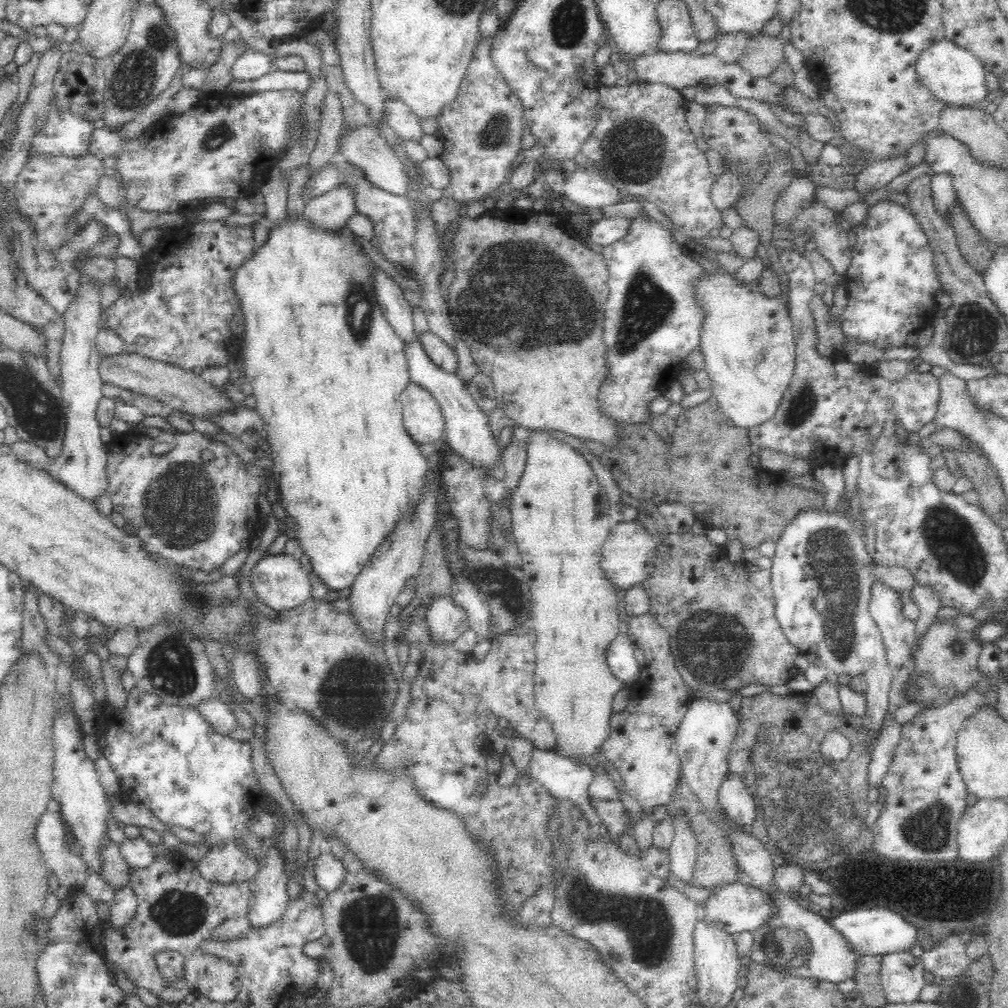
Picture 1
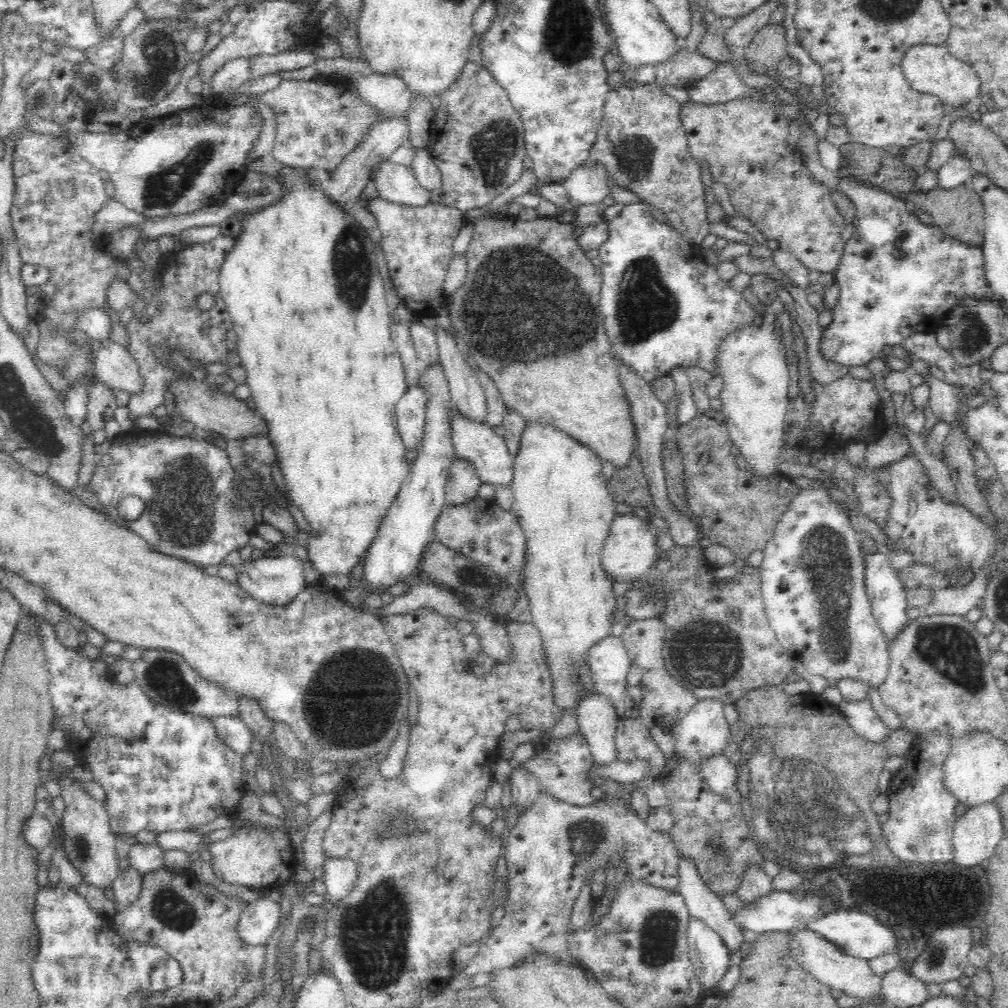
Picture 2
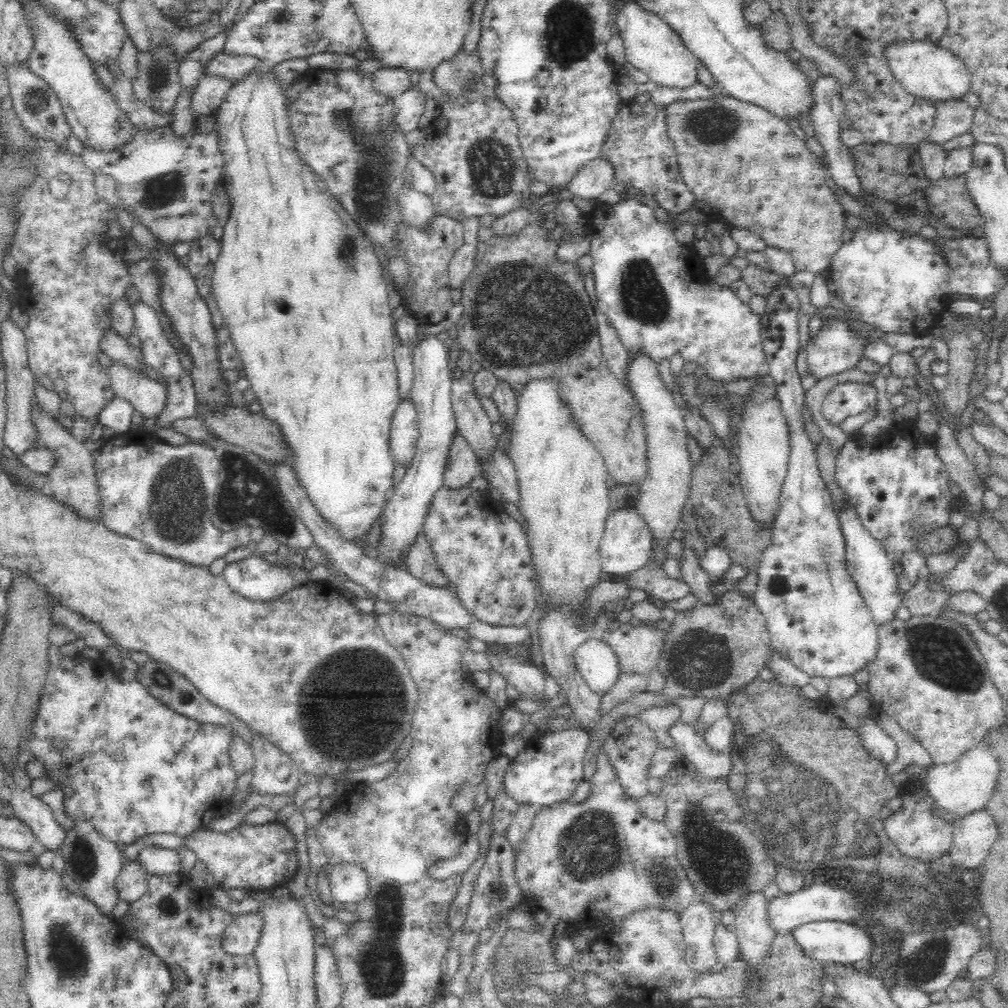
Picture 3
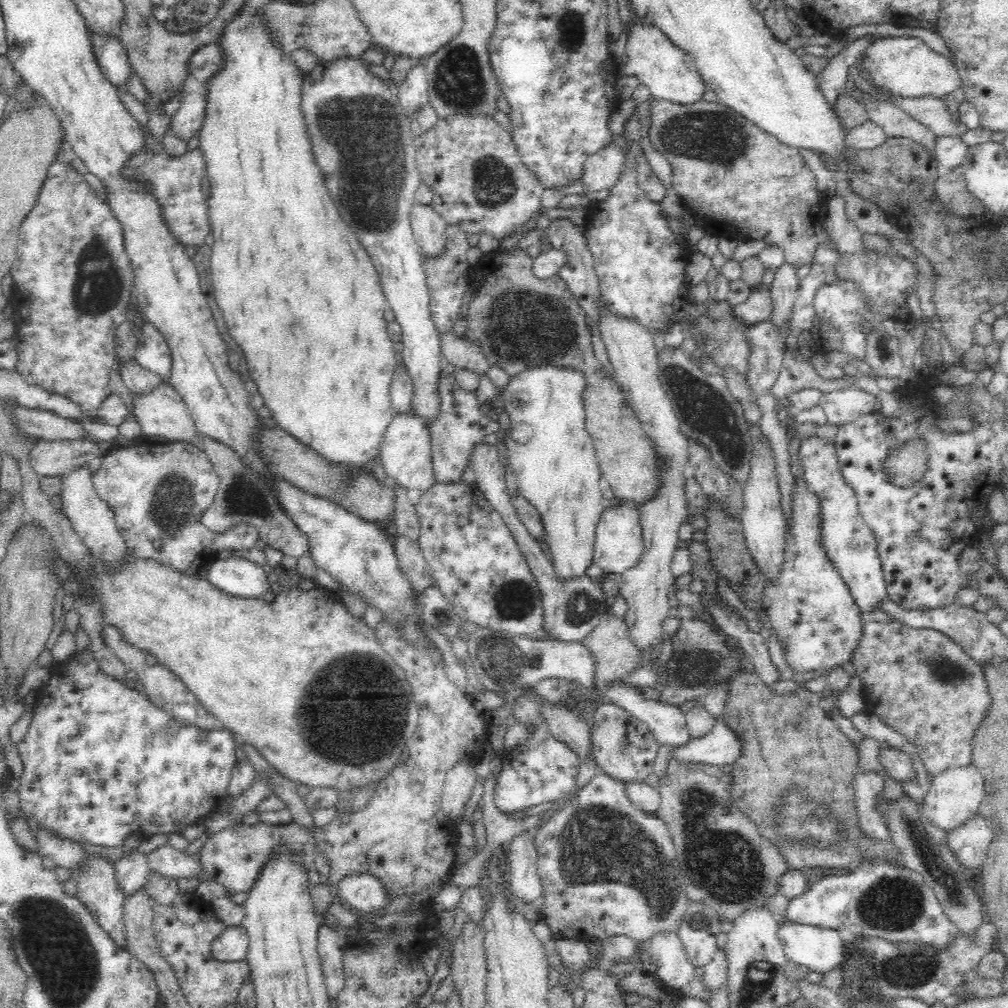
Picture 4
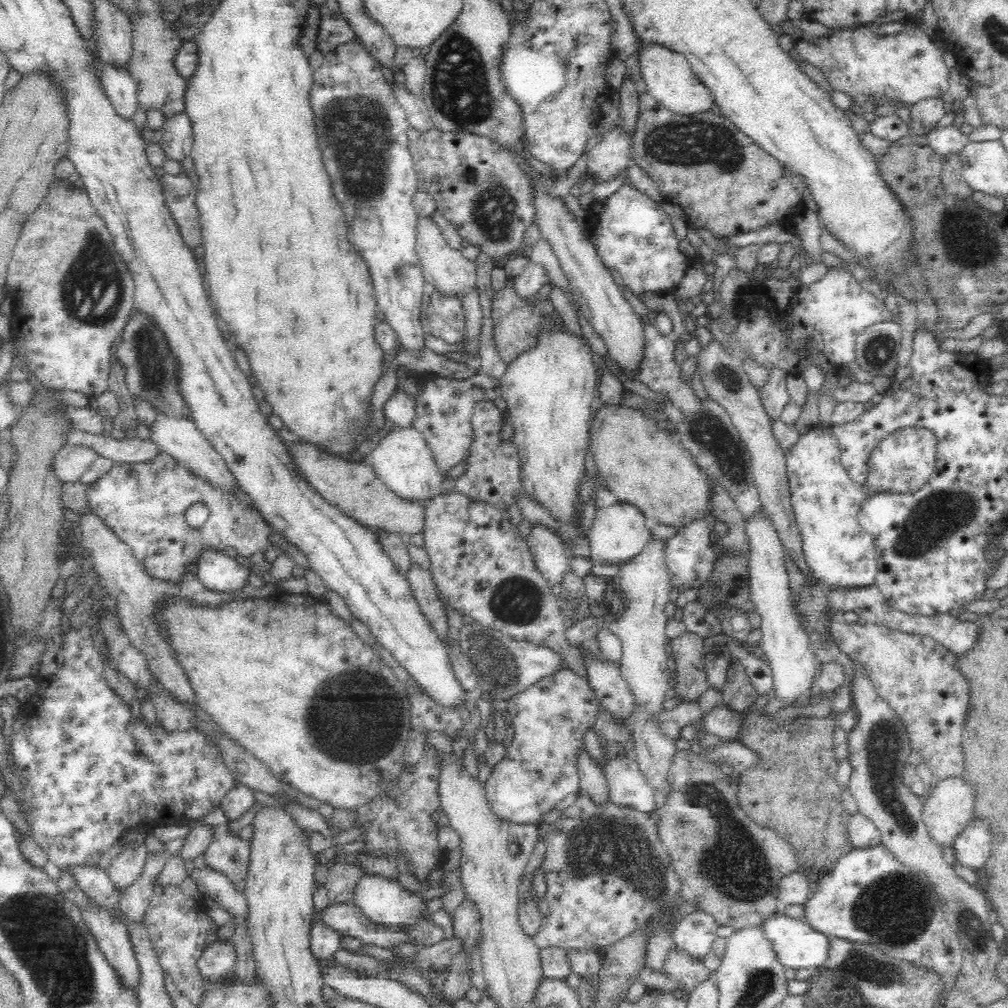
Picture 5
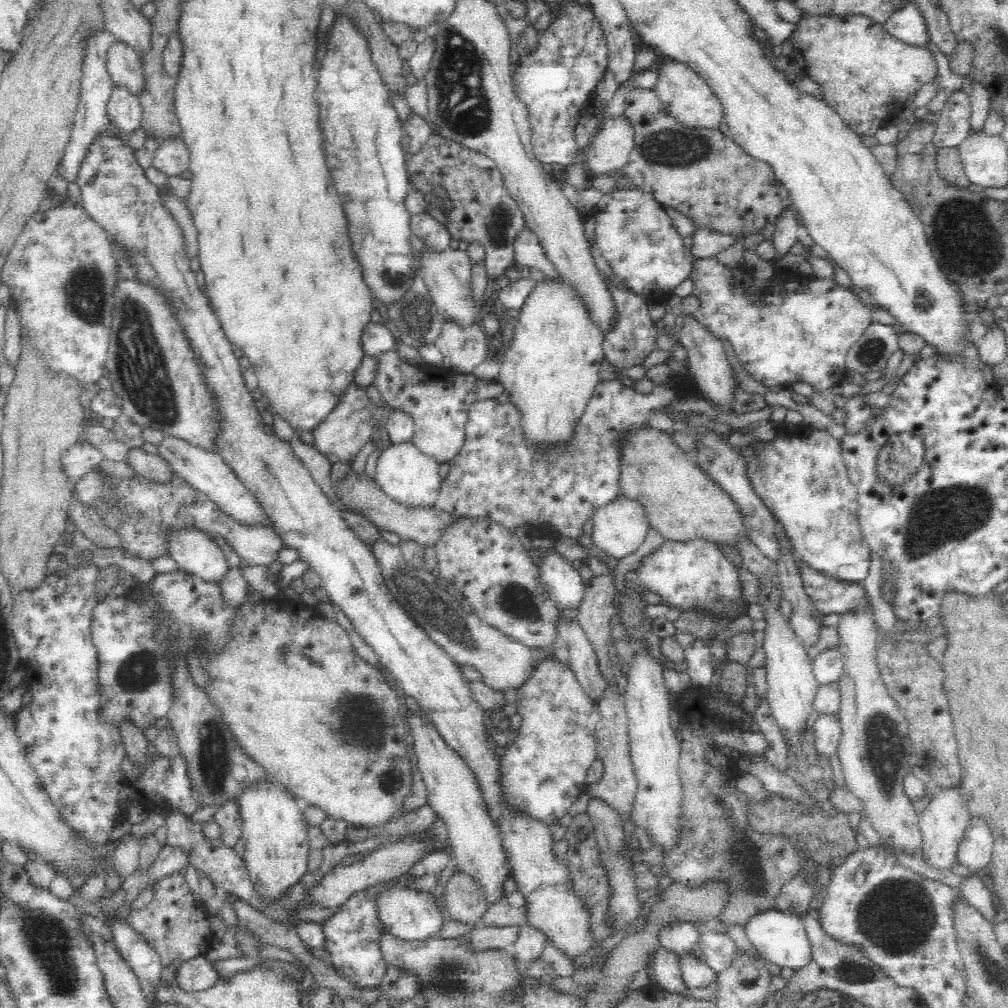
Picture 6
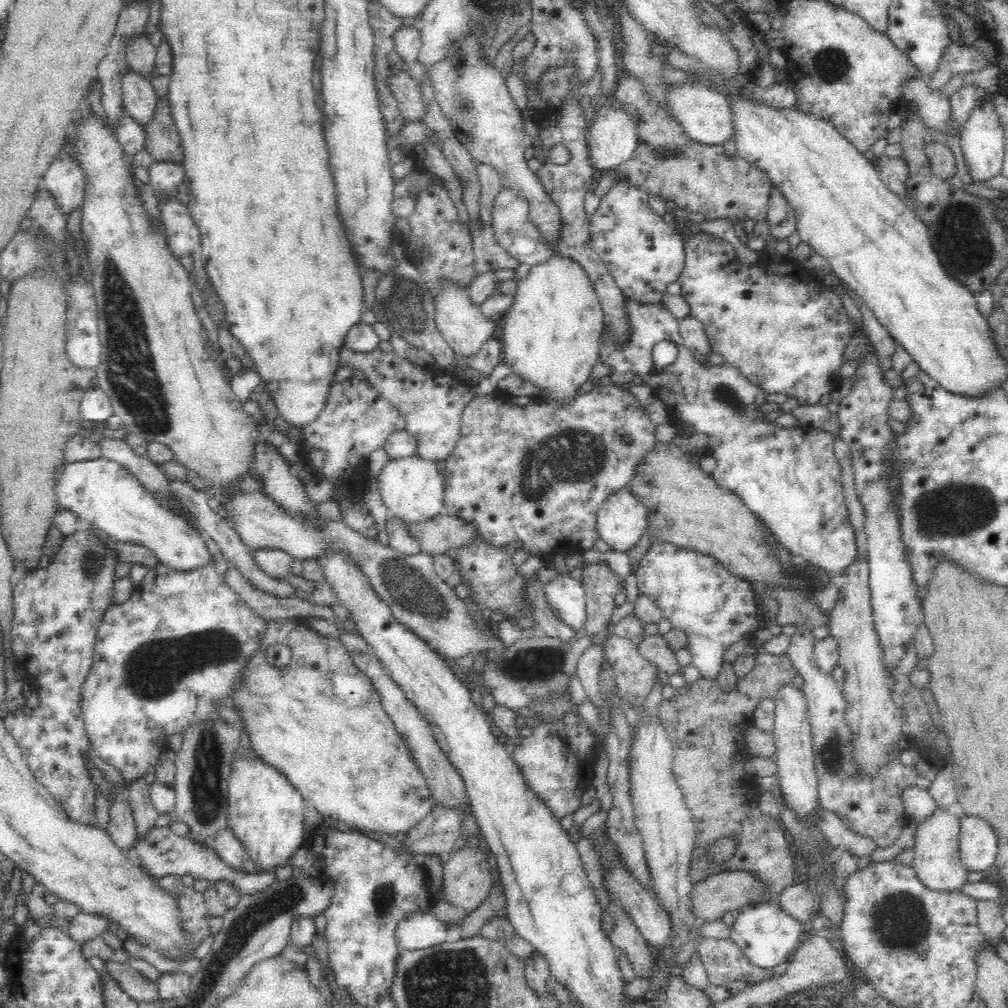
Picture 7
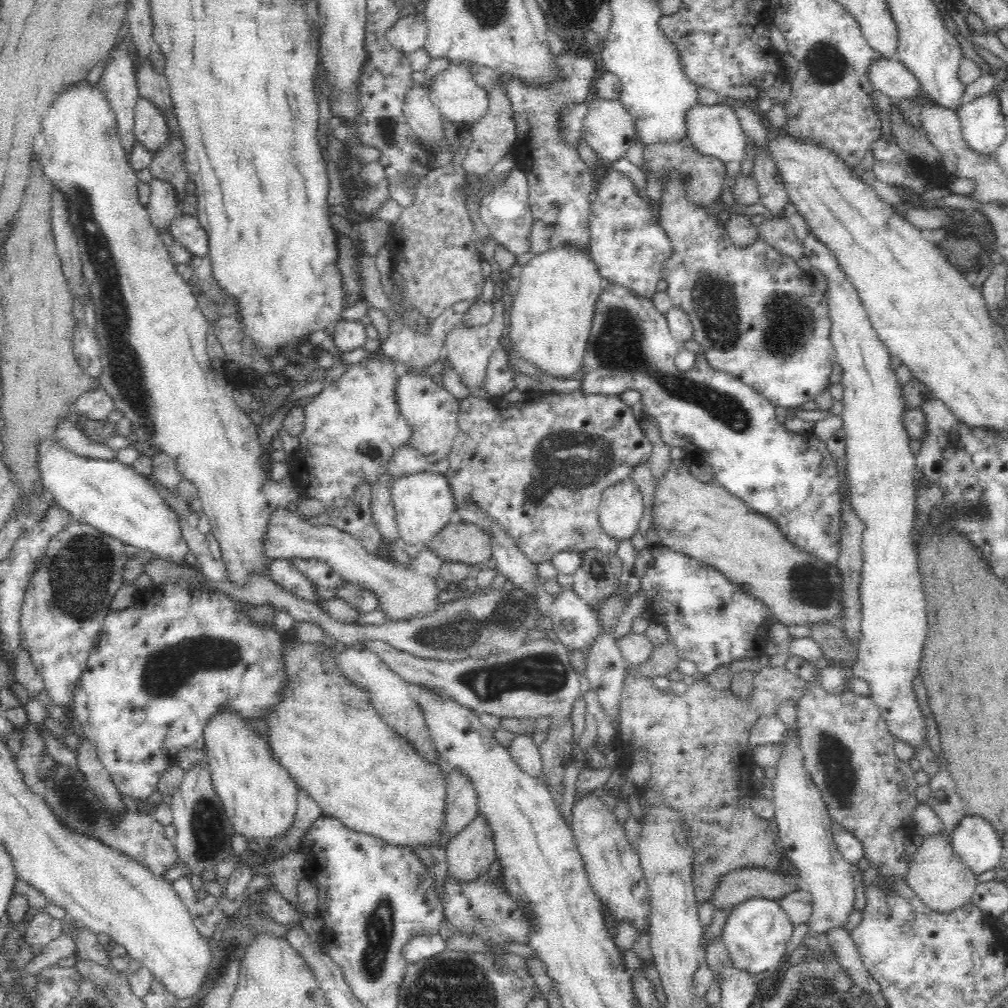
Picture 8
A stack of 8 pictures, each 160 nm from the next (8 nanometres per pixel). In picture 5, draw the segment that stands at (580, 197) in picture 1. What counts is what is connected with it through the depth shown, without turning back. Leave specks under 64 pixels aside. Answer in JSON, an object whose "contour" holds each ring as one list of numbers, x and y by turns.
{"contour":[[613,127,589,149,585,177,591,178,596,184,615,179,629,164,630,144,623,129]]}

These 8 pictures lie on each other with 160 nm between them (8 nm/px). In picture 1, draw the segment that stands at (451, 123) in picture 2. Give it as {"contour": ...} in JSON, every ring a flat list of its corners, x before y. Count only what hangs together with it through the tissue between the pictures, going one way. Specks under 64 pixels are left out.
{"contour":[[480,36,474,50,474,57,470,62,467,74,463,79,458,97,438,118,436,138,442,141,444,152,439,156,444,166,449,169,451,177,448,187,442,196,462,203,470,204,474,201,484,201,488,196,494,196,505,190,507,176,517,165,517,154,521,149,520,141,524,129,524,111,521,99,510,88,506,78,493,62,493,36]]}

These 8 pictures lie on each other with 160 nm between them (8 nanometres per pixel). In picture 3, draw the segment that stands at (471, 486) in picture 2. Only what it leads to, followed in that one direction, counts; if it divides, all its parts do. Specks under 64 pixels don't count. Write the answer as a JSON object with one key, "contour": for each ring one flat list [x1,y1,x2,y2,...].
{"contour":[[456,432,450,444,450,454,446,462,443,486,450,490,458,490,468,486,474,476,480,474,477,458,467,440]]}

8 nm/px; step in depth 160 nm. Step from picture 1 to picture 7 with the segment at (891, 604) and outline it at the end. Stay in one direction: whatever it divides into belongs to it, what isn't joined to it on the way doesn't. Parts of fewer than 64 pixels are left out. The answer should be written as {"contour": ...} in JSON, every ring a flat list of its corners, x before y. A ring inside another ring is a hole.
{"contour":[[630,299,629,308,634,334,624,348,611,344,605,333,602,334,600,361,612,369,609,374,612,382,627,387,632,384,634,376,640,376,654,390,657,398,666,404,672,424,687,423,693,426,695,433,708,436,705,451,716,459,716,468,712,473,716,484,740,495,763,525,804,565,824,571,829,579,842,581,846,570,858,561,860,554,844,496,842,468,834,454,834,436,818,427,804,432,801,426,784,428,764,419,760,406,766,402,766,393,762,388,752,384,737,368,728,364,714,365,712,368,700,366,683,343,678,320,661,303,642,304],[663,340,678,345,678,358,668,366,658,367,654,364,652,348]]}

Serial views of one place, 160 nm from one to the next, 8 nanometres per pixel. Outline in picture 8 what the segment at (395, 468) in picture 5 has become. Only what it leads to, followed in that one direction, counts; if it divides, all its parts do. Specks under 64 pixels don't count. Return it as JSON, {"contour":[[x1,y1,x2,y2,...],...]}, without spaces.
{"contour":[[431,468,391,476,387,489,396,512,398,529,403,536,403,541,408,545,422,546,424,544,426,546,430,537,440,532,448,522,456,518,455,498,447,478]]}

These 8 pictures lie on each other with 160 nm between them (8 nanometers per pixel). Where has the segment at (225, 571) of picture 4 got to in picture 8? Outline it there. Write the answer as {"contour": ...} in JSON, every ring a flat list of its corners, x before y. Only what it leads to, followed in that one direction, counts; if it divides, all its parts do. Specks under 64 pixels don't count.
{"contour":[[55,443,41,445,40,472,44,488,53,494,54,503,63,512,68,513,73,521,88,524,99,532,120,540,131,551,148,551,154,554,154,558,162,558,178,566,186,565,186,556,188,552,191,553,191,549,184,539,176,513,162,500,152,485,140,473,134,471,131,465,122,464,114,459,89,459,76,456]]}

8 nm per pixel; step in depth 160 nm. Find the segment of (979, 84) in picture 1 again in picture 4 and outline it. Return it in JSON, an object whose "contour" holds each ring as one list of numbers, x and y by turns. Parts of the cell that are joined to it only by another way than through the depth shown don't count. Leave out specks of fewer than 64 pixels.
{"contour":[[886,37,875,41,865,51,862,62,877,86,906,98,931,95,945,99,963,82,953,61,932,51,918,37]]}

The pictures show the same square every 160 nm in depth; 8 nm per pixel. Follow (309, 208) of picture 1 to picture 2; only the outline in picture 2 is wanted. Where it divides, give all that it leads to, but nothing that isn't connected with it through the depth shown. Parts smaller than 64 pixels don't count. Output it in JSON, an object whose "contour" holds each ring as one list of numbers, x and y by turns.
{"contour":[[406,118,402,120,382,120,372,123,357,145,350,149,350,152,331,172,331,179,324,185,324,196,336,206,346,206,358,200,362,190,366,188,372,168,382,159,392,156,392,153,409,138,409,125]]}

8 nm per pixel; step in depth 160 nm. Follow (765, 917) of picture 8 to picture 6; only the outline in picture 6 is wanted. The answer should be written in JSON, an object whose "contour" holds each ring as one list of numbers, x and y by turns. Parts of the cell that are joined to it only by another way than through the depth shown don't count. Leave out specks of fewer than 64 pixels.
{"contour":[[778,908,760,912,750,919,743,931,746,933,746,941,751,942,758,953,770,963,796,971,812,962,812,941,799,916,786,914]]}

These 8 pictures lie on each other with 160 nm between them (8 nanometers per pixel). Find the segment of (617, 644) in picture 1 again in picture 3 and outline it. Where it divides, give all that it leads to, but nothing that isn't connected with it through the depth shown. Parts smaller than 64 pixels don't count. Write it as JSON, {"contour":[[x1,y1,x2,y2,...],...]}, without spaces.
{"contour":[[598,634,583,642,576,650,575,664,582,671,590,689,608,694,623,669,623,657,617,656,612,645]]}

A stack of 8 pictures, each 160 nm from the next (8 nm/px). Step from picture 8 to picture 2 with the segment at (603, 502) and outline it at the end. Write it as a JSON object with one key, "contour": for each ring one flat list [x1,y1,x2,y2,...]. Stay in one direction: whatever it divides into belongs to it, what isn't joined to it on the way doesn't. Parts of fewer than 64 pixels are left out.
{"contour":[[634,514,618,515,610,528,605,546,601,553,601,566,613,583,634,584,642,581,650,567,655,566,657,559,655,534,651,527]]}

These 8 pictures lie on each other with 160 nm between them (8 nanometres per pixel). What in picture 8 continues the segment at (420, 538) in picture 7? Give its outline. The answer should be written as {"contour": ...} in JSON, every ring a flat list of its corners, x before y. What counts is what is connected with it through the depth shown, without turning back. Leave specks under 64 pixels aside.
{"contour":[[453,519,440,532,427,540,426,547,432,555,448,562,464,562,470,566,486,563,492,557,491,537,476,524,467,524]]}

